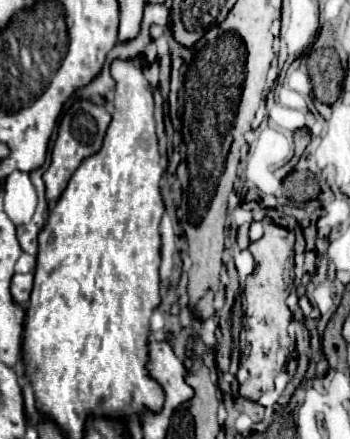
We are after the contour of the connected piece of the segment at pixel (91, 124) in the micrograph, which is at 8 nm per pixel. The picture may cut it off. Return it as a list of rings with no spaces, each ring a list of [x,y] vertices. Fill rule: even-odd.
[[[75,101],[63,113],[61,123],[59,123],[57,141],[53,145],[53,151],[51,151],[51,165],[43,173],[43,181],[47,185],[47,201],[49,201],[49,205],[53,205],[61,197],[61,193],[65,191],[67,181],[75,173],[75,169],[87,157],[95,155],[101,149],[109,123],[111,123],[111,111],[107,109],[105,101]]]

